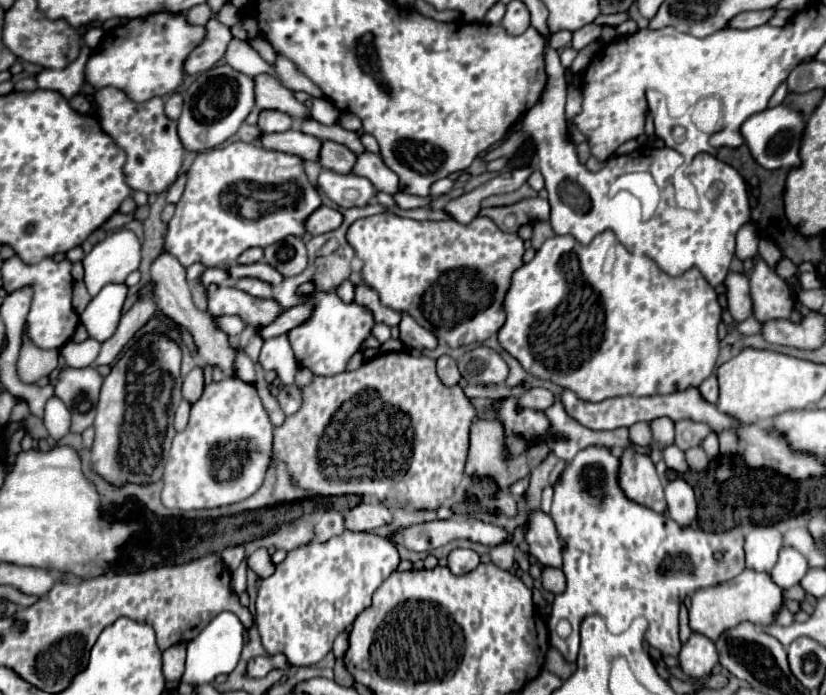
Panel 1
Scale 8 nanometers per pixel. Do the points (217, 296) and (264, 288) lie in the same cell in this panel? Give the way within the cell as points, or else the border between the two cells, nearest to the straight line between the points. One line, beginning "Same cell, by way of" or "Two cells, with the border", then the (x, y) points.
Two cells, with the border (232, 282), (237, 289), (240, 289), (241, 291), (244, 291), (245, 293), (252, 295), (253, 297), (269, 298), (270, 296), (272, 296)

